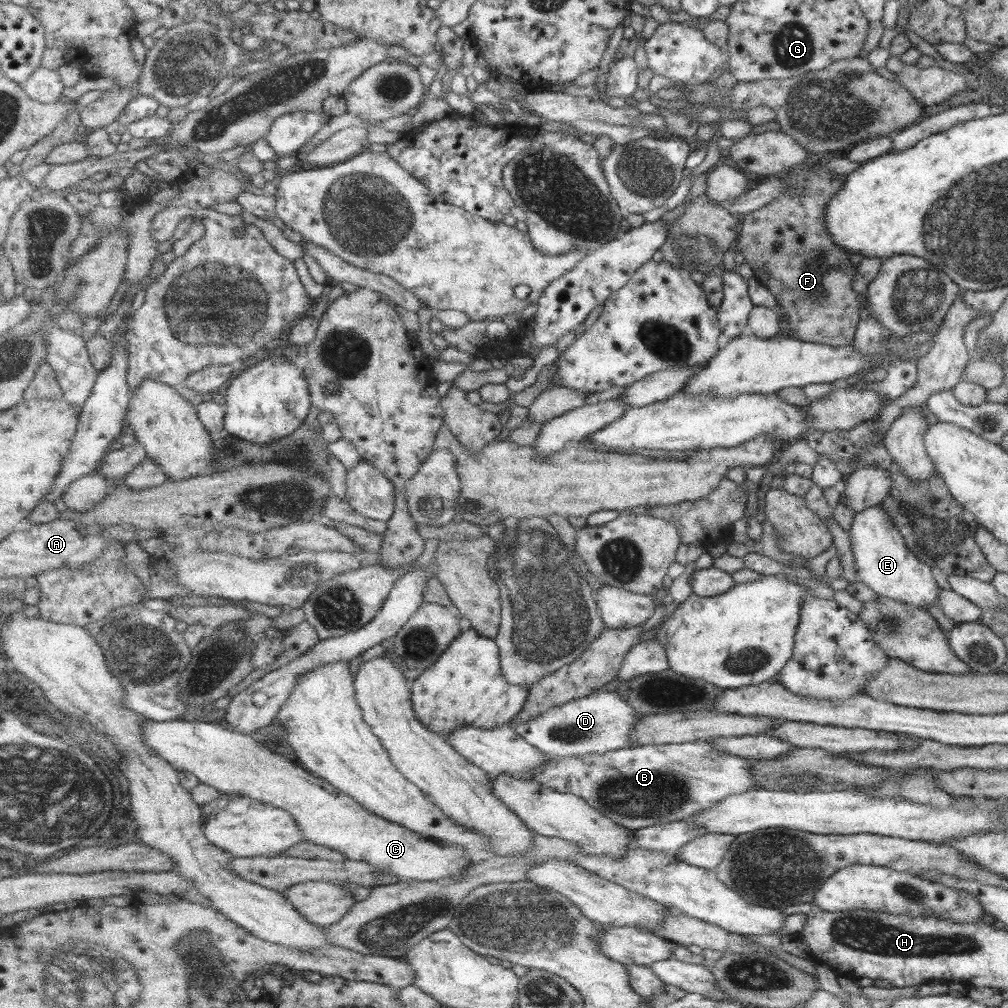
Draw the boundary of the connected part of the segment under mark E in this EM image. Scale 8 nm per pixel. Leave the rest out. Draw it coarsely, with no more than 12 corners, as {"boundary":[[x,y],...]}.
{"boundary":[[880,503],[854,513],[857,580],[926,610],[938,587]]}

